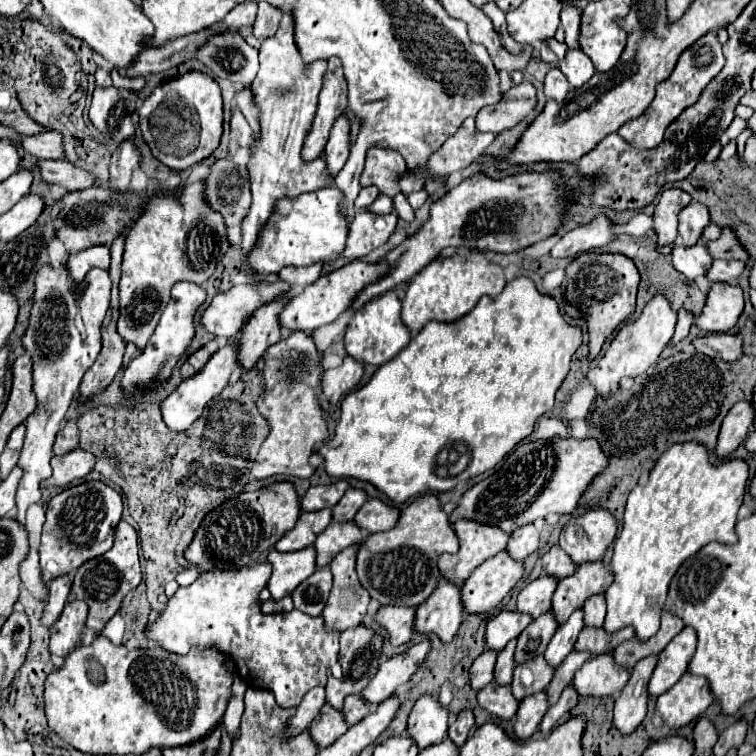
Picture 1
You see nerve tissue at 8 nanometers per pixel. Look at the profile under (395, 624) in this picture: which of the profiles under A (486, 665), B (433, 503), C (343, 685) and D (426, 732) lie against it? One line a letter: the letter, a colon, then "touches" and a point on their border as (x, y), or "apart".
A: apart
B: touches (400, 605)
C: touches (383, 632)
D: apart

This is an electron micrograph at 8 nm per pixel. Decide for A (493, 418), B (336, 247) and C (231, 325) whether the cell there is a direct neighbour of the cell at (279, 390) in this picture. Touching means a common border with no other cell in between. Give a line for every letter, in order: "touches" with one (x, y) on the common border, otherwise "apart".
A: touches (322, 445)
B: apart
C: apart

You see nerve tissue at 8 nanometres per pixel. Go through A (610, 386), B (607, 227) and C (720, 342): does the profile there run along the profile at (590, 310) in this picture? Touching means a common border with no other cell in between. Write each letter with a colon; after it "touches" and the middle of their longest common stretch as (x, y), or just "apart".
A: touches (620, 327)
B: touches (581, 252)
C: apart

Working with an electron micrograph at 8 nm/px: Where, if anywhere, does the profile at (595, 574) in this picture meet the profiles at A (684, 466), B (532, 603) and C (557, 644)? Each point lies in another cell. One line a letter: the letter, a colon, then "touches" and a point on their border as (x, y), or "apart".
A: touches (612, 580)
B: touches (553, 594)
C: touches (569, 616)

